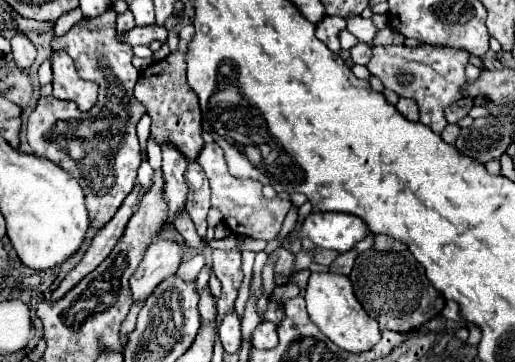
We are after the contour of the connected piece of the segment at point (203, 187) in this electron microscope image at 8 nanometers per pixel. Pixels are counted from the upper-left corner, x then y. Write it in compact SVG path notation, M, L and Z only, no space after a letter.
M192 161L186 169L186 183L188 183L188 201L186 211L190 213L198 235L206 237L206 215L210 211L210 187L208 179L204 177L204 169L196 161Z

